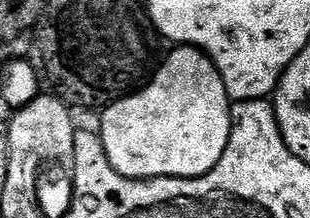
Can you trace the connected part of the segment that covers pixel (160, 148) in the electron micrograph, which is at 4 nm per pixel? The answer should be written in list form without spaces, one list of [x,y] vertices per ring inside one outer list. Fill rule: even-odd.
[[[178,46],[173,51],[174,53],[163,64],[161,61],[157,65],[156,71],[149,77],[145,87],[122,100],[117,100],[112,105],[114,129],[111,132],[101,133],[104,154],[108,154],[112,170],[116,170],[124,178],[133,180],[155,180],[161,176],[200,178],[208,174],[208,170],[212,170],[216,162],[220,162],[228,146],[232,101],[224,90],[224,82],[216,66],[201,48]]]

